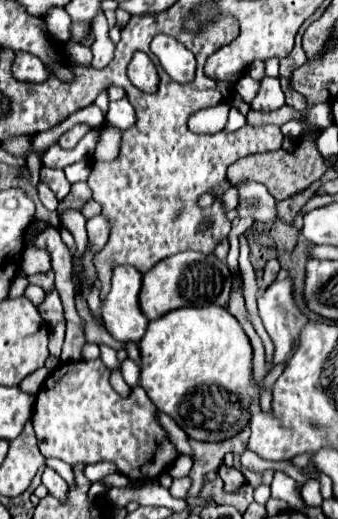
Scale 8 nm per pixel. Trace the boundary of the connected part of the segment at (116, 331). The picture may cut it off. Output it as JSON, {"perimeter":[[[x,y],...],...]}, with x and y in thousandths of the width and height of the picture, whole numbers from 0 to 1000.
{"perimeter":[[[352,513],[334,524],[334,551],[299,590],[317,640],[358,659],[411,659],[435,636],[441,613],[417,601],[405,566],[423,528],[393,513]]]}

